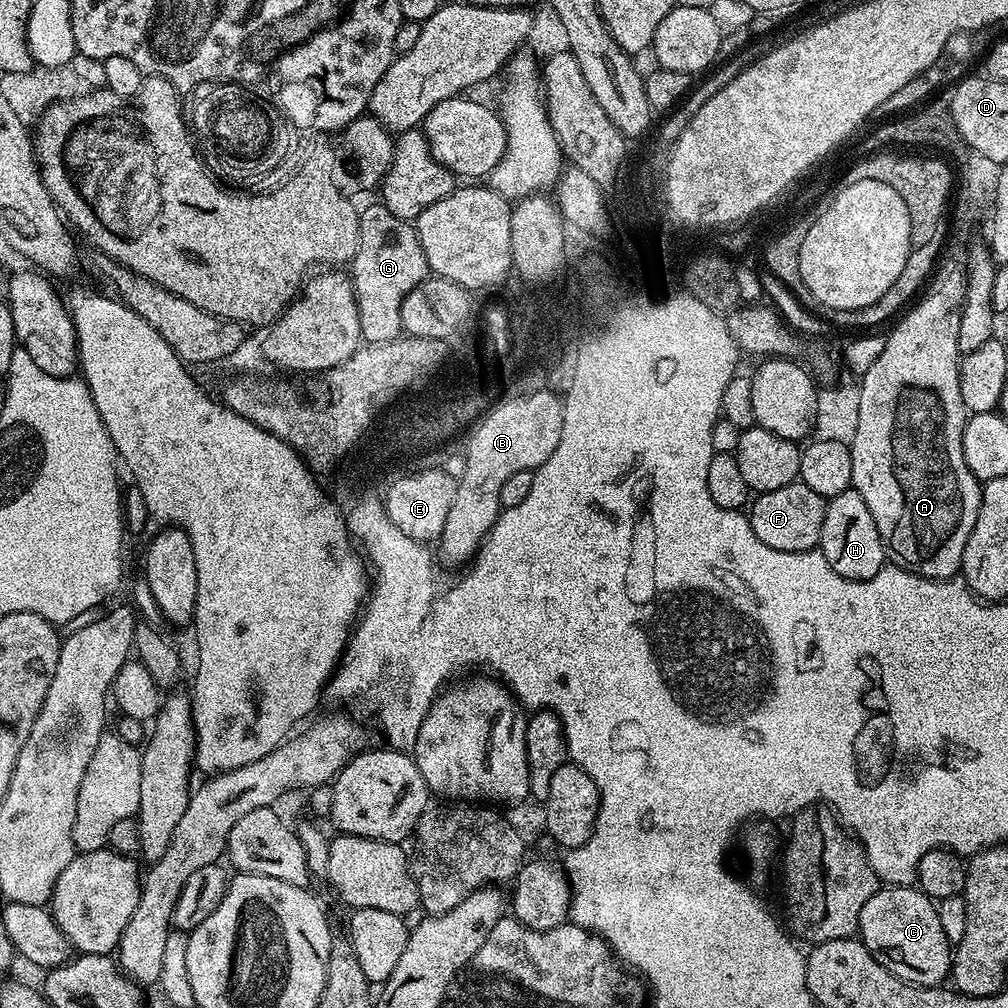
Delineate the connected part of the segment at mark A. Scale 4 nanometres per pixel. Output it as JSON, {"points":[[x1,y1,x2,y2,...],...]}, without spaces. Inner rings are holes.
{"points":[[946,260,935,269,930,280,932,285,929,286,928,293,924,297,921,295,895,321,895,324,897,323,896,329,890,334,887,333,884,349,882,354,878,354,878,358,874,358,874,366,870,366,870,370,866,370,859,377,858,389,861,392,861,398,858,405,858,424,856,432,851,433,850,436,852,488,860,495,862,502,866,502,866,506,870,506,870,514,874,517,874,526,878,526,878,534,884,540,891,559,892,556,896,559,893,560,895,567,904,568,907,572,913,572,919,576,931,576,933,580,950,580,961,571,962,554,966,550,966,542,974,530,974,522,978,518,982,491,981,481,977,480,974,474,970,474,970,466,966,466,966,458,962,454,962,434,964,433,966,409,962,402,962,392,960,390,962,353,958,346,958,326,960,325,960,315,964,305,964,295,968,289,968,274,965,265,961,261,959,264,956,260]]}

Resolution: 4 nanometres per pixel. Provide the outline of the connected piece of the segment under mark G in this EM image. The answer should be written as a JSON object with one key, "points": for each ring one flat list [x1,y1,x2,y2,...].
{"points":[[382,202,360,212,358,250,350,262,350,279,356,295,360,335,369,344,397,340,402,334,402,302,416,284,429,279,430,269,415,223,390,214]]}

